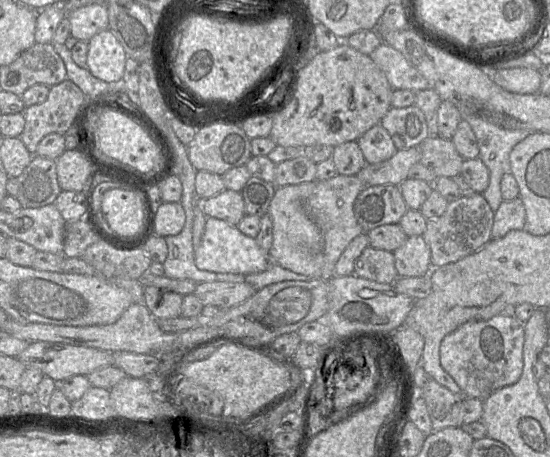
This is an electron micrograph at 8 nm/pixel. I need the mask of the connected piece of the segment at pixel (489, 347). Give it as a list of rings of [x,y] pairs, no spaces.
[[[511,313],[485,321],[468,321],[444,337],[439,349],[442,368],[468,398],[484,400],[494,391],[516,383],[523,370],[524,323]]]

